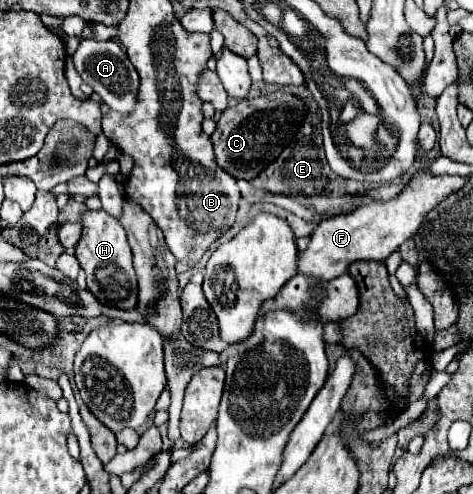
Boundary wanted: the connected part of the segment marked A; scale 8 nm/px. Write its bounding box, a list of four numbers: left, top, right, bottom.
[72,38,140,114]

